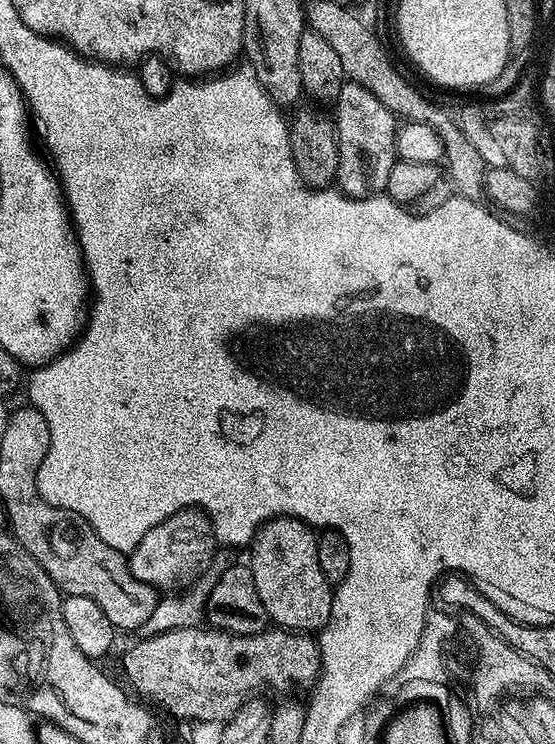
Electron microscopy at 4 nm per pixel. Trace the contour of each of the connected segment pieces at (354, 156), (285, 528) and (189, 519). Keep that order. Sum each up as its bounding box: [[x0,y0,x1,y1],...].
[[334,82,397,200],[250,514,334,633],[128,506,218,594]]

